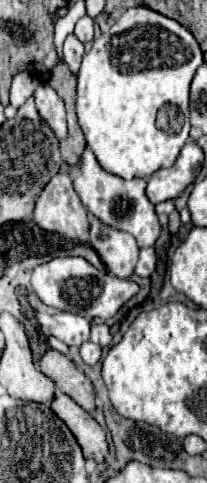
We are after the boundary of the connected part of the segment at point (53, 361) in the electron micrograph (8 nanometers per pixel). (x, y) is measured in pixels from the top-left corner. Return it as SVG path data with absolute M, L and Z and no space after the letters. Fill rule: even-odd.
M48 349L40 359L40 371L48 375L56 383L56 387L68 397L72 397L82 409L94 413L96 409L94 385L66 355Z

